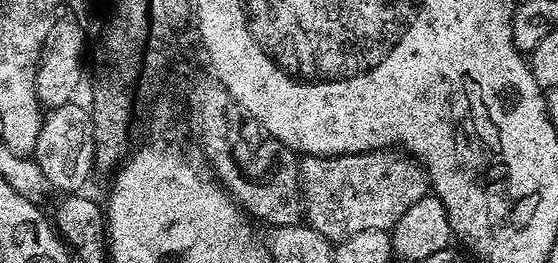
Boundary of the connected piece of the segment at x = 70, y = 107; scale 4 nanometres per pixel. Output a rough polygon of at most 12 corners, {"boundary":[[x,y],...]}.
{"boundary":[[91,111],[46,115],[33,159],[59,192],[92,177]]}

